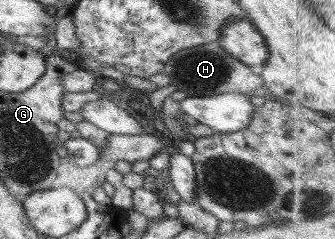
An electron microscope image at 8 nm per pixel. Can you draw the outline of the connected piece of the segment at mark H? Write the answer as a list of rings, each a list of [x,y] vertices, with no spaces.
[[[218,41],[199,44],[177,50],[162,63],[162,74],[166,74],[175,90],[187,97],[202,97],[207,95],[236,92],[248,97],[262,97],[263,80],[258,74],[252,73],[245,64],[228,54]]]

